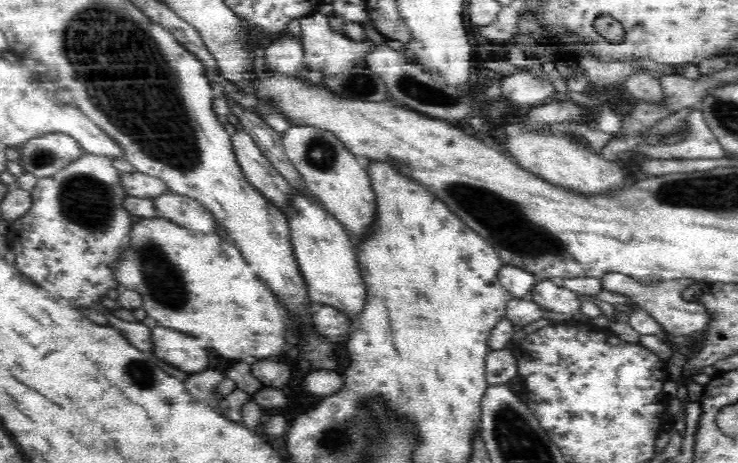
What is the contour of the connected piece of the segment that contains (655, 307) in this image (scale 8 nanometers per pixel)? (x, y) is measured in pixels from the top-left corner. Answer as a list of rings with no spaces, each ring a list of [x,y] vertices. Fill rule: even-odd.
[[[610,272],[601,276],[603,290],[627,296],[631,303],[636,304],[636,307],[646,310],[652,318],[662,323],[662,327],[666,331],[678,335],[687,335],[693,330],[706,329],[706,326],[712,320],[712,315],[708,313],[708,309],[702,303],[687,301],[681,297],[682,291],[688,286],[690,281],[692,281],[690,278],[676,278],[676,280],[662,280],[658,284],[645,285],[636,281],[631,276],[620,272]]]

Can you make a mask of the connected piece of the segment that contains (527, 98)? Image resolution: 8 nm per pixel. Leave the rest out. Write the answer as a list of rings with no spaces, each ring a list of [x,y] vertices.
[[[530,70],[502,77],[500,94],[514,108],[528,108],[537,106],[555,93],[554,86],[550,83],[550,77],[544,72],[536,76]]]

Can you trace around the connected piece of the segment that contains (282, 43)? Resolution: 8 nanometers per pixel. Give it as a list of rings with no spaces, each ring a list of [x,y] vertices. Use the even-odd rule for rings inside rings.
[[[289,32],[282,33],[268,48],[266,48],[264,55],[270,64],[266,64],[266,67],[274,69],[276,73],[302,71],[304,50],[302,50],[302,37],[300,35],[291,35]]]

